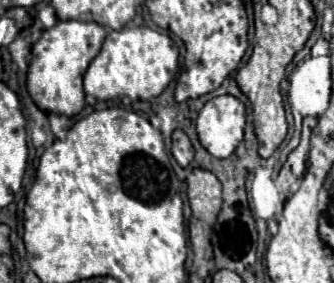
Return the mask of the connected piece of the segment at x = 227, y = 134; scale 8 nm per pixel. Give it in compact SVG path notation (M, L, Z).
M215 97L205 103L197 117L201 145L217 159L227 159L243 141L245 105L231 97Z

